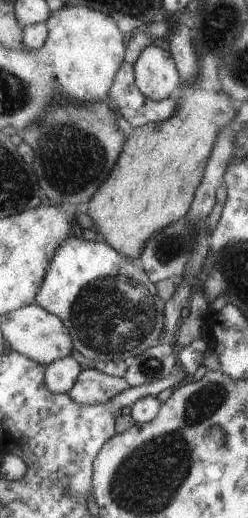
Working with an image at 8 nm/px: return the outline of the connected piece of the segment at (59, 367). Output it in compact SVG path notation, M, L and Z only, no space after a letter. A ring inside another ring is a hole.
M72 355L45 366L44 386L54 394L67 394L76 383L81 367Z

